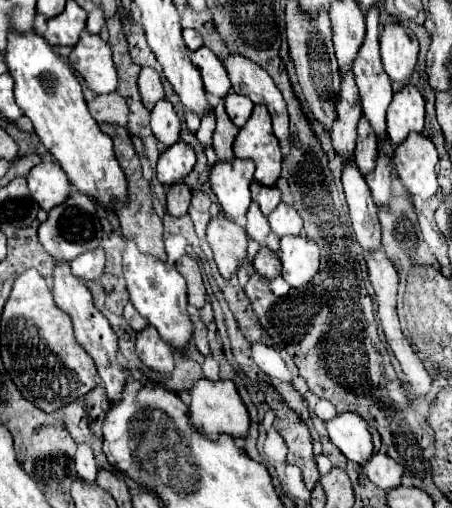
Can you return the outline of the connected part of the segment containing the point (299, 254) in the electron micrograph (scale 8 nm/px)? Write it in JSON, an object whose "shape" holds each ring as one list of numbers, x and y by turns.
{"shape":[[284,236,280,240,282,276,292,288,306,286,318,272,320,248,304,236]]}

